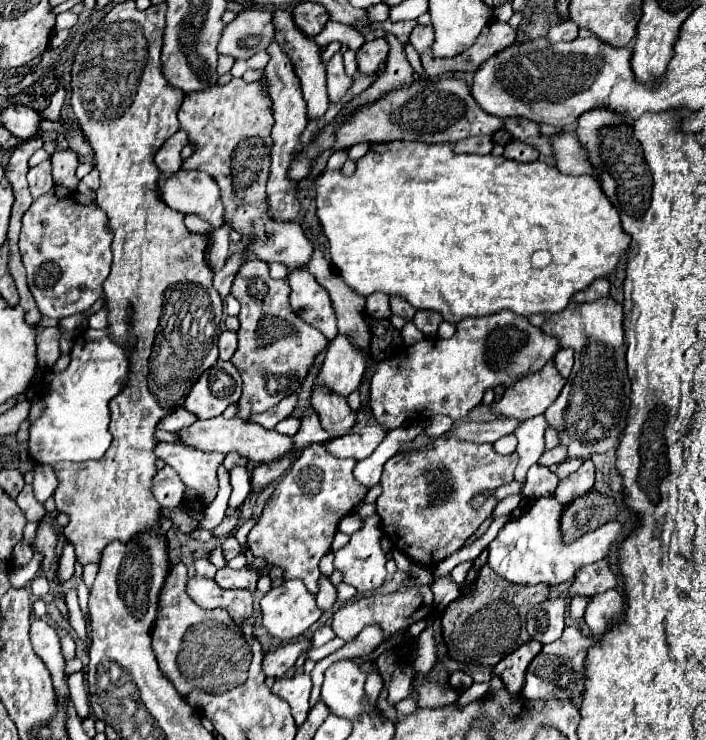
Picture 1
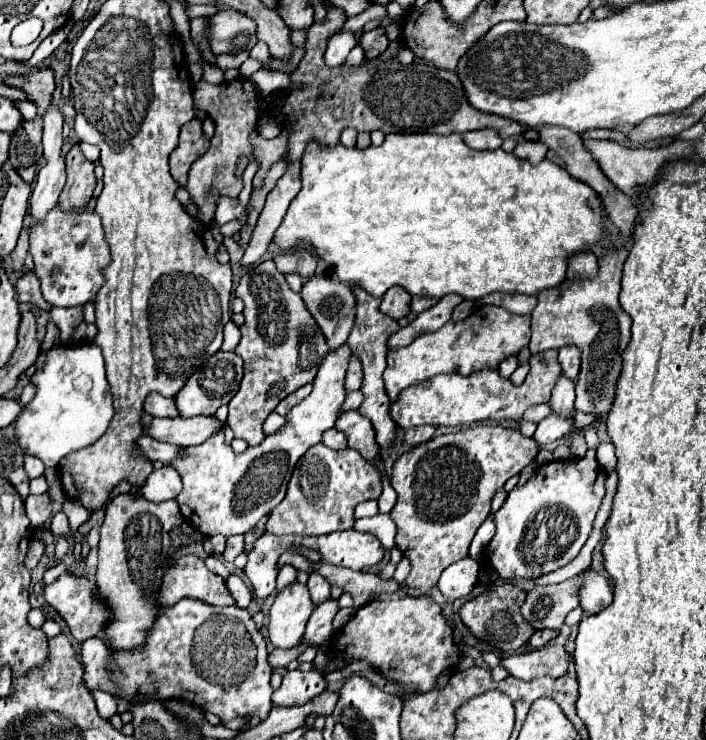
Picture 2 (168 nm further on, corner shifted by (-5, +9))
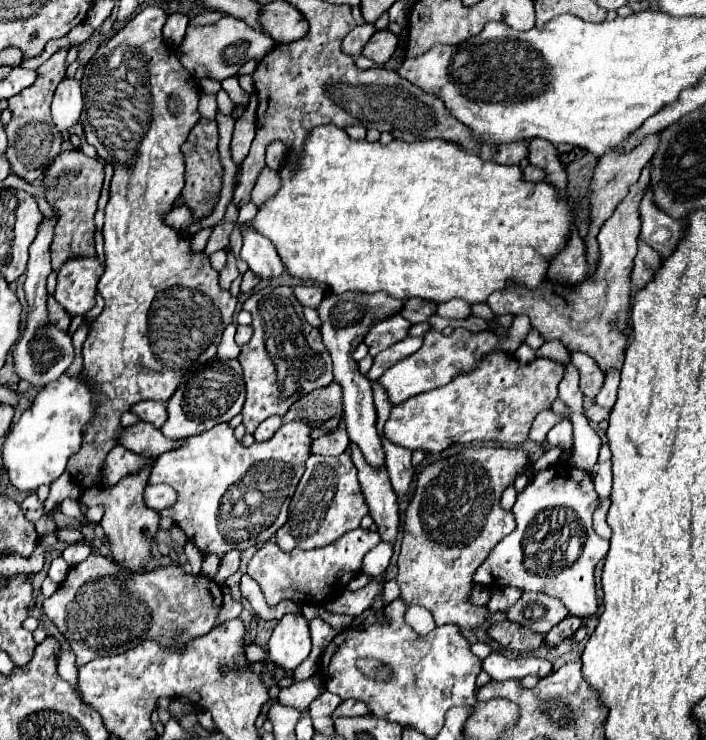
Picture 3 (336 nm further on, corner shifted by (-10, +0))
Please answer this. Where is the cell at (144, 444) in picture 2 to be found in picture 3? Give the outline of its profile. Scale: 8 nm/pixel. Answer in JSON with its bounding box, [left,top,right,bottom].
[101,444,151,486]

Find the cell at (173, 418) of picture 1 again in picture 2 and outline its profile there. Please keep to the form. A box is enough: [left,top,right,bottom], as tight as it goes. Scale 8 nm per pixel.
[144,393,180,417]

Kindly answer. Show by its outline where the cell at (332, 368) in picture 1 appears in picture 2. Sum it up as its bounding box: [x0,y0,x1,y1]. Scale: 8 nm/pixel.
[172,345,352,537]

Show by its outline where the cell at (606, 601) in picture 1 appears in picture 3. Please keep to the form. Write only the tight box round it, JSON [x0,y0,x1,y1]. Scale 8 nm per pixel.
[473,464,609,618]

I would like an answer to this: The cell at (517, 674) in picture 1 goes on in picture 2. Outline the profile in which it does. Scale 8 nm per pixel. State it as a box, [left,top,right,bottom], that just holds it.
[528,629,558,651]

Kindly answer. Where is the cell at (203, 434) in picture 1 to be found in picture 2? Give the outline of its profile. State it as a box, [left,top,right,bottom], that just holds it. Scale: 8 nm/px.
[144,417,224,447]

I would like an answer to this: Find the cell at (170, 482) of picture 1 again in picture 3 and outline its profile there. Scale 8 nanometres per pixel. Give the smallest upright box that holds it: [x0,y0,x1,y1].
[143,484,177,512]

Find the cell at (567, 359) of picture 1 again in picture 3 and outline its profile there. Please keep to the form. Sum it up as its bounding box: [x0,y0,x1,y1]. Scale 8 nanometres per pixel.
[571,352,605,398]

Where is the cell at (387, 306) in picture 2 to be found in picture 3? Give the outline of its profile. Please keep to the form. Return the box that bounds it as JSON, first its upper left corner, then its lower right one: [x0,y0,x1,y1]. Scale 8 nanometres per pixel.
[401,298,437,324]

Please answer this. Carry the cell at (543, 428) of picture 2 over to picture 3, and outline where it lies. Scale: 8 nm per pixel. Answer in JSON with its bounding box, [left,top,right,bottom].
[549,420,573,450]

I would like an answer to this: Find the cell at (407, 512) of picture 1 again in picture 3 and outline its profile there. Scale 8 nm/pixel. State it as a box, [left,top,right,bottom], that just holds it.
[397,448,531,630]

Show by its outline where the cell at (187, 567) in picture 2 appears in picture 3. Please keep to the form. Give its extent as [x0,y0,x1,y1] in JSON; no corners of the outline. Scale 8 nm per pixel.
[43,552,221,666]

